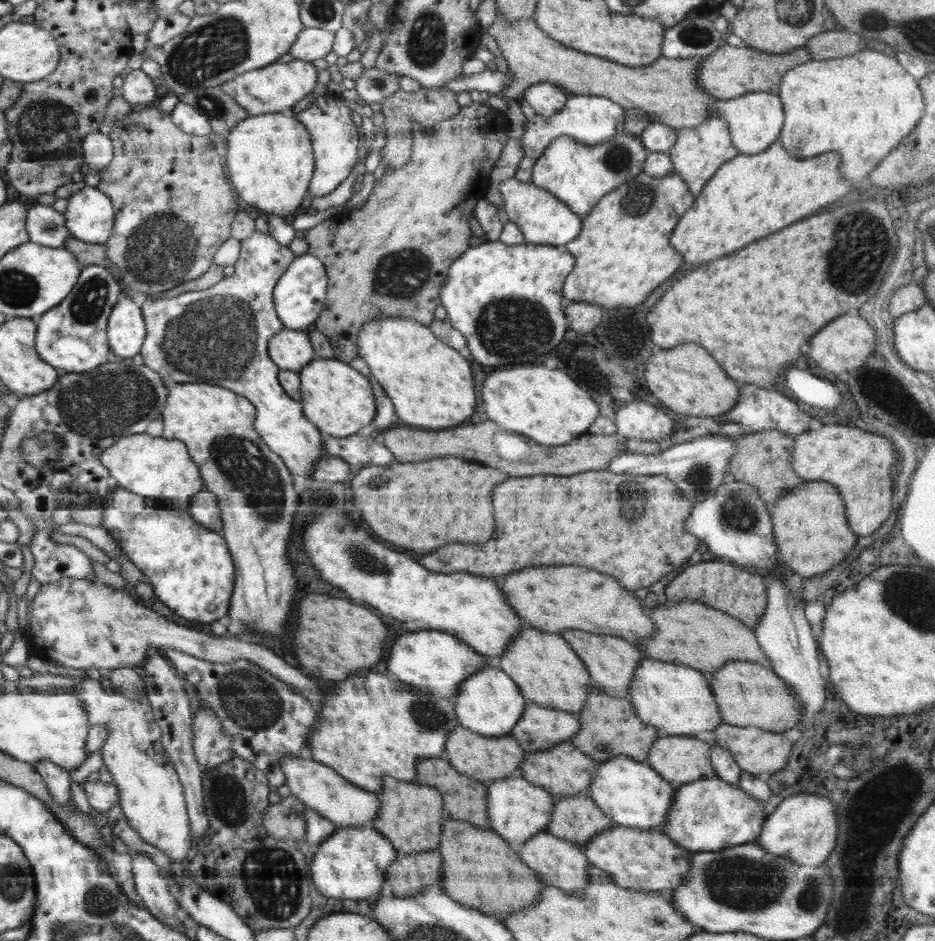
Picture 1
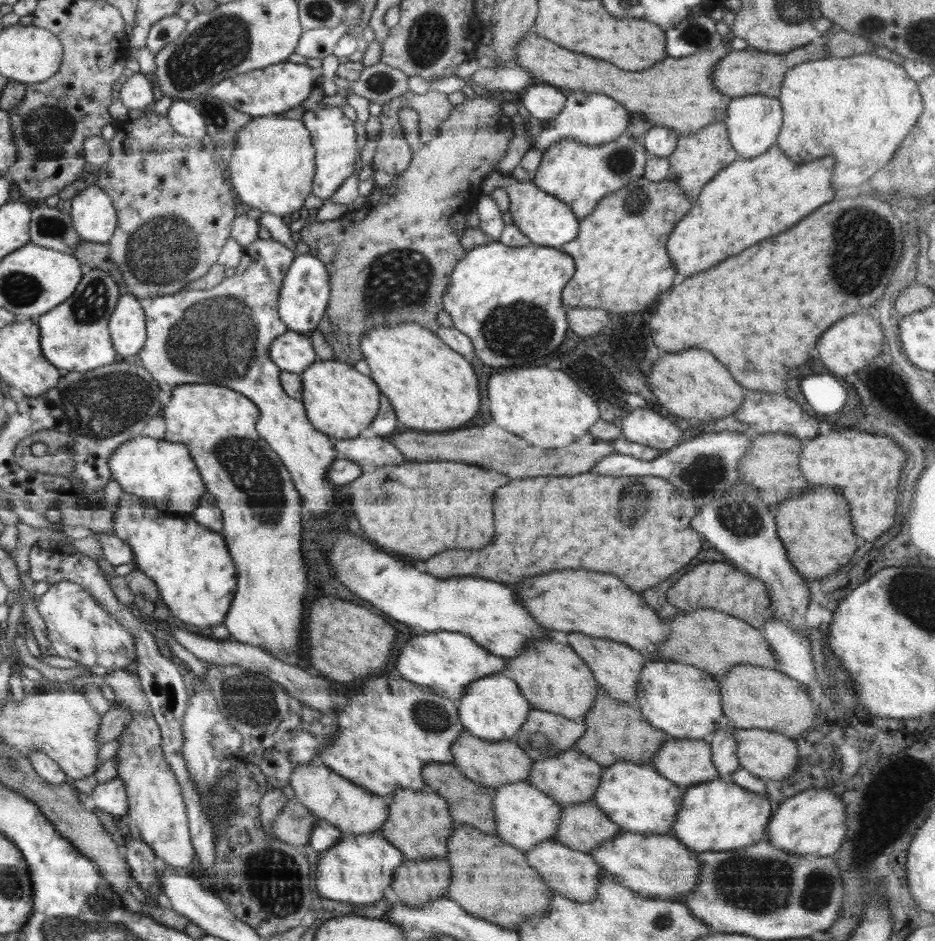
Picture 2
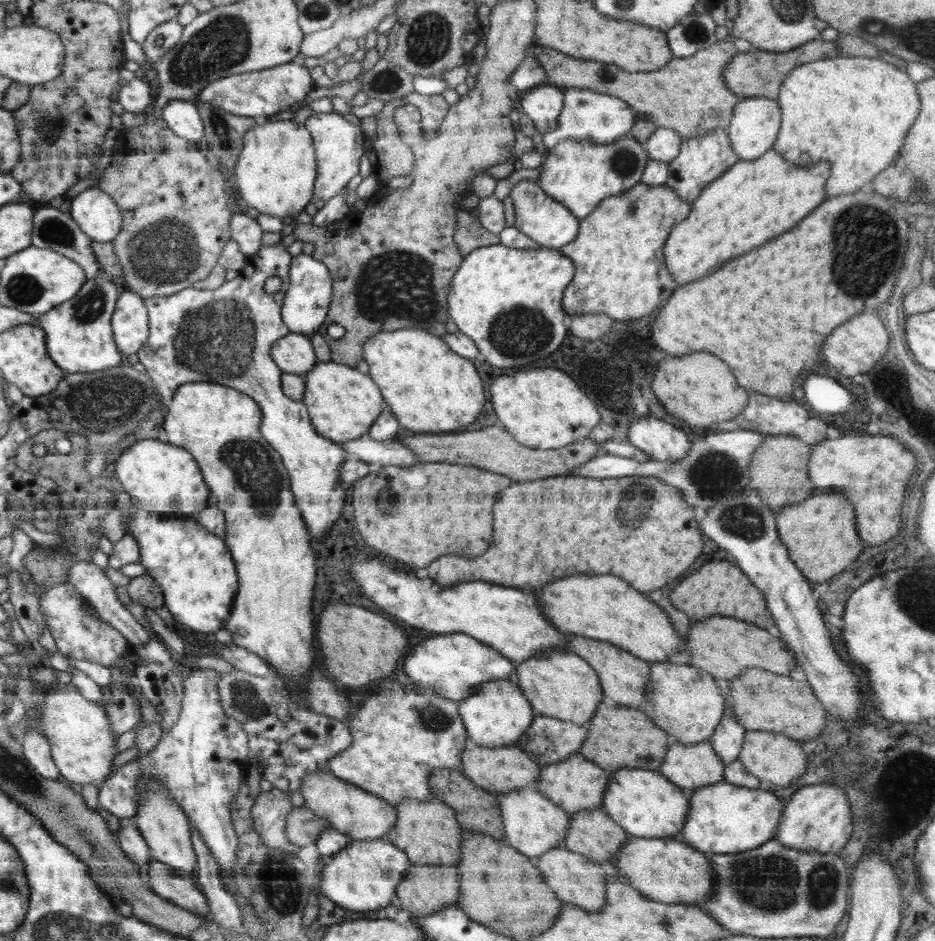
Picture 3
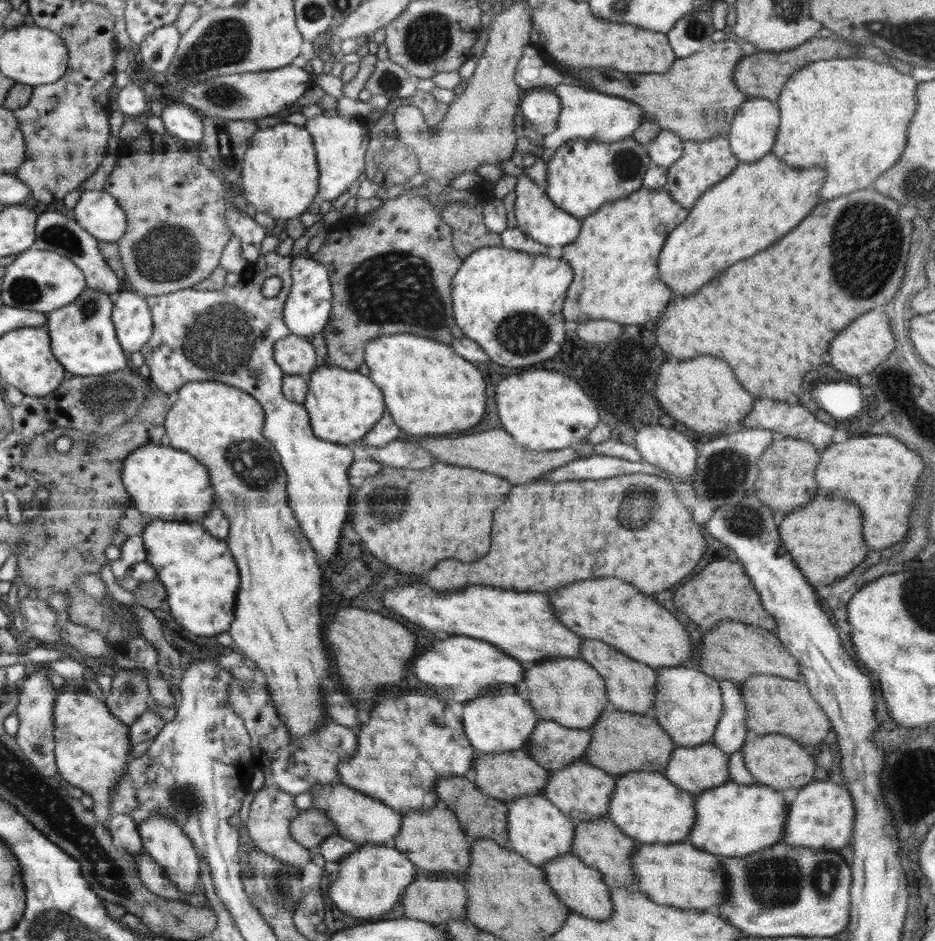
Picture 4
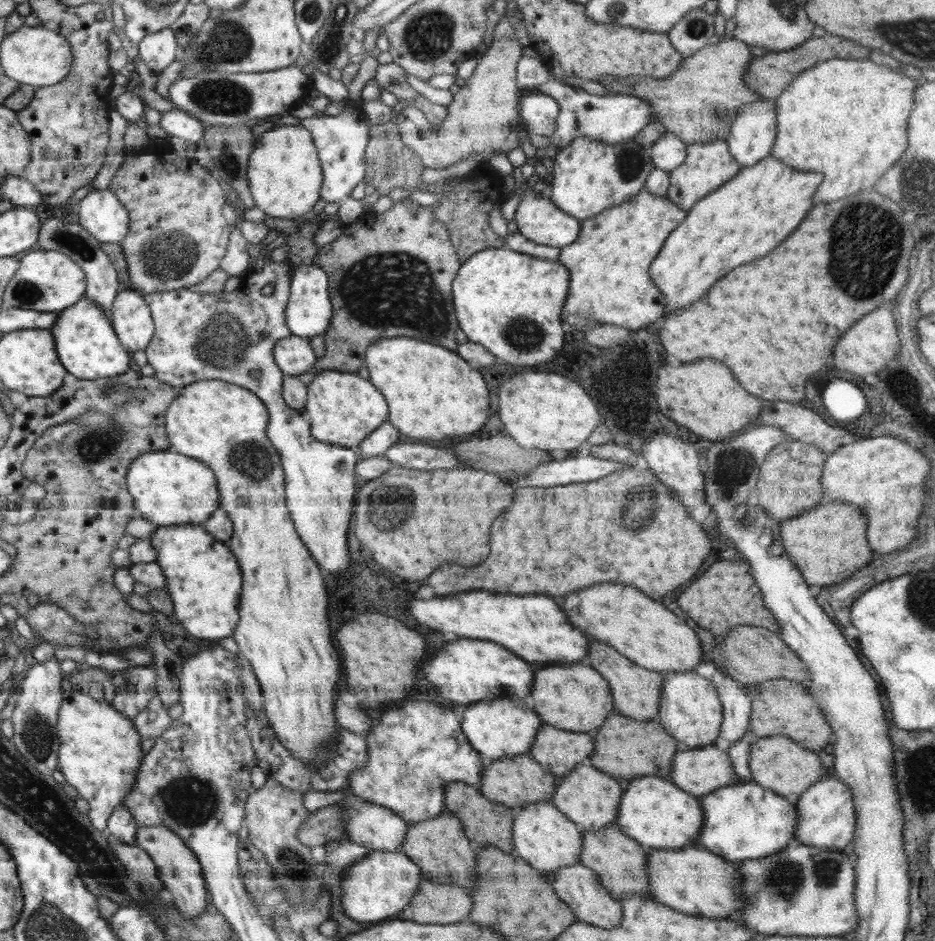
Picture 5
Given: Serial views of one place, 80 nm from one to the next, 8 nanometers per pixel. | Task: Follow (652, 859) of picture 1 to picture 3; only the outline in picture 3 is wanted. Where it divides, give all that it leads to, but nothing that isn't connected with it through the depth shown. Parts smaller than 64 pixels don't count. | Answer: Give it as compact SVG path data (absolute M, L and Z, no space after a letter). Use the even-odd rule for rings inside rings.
M631 836L615 852L611 864L624 872L628 884L645 897L666 904L698 906L711 897L713 864L709 855L697 851L680 838L644 838Z

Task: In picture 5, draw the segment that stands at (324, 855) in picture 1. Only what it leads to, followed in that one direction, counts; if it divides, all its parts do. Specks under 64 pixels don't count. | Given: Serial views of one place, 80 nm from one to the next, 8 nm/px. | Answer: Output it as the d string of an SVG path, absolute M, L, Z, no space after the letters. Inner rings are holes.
M372 850L348 868L344 868L344 899L341 900L348 918L358 922L380 922L397 918L409 908L423 878L420 867L403 852Z

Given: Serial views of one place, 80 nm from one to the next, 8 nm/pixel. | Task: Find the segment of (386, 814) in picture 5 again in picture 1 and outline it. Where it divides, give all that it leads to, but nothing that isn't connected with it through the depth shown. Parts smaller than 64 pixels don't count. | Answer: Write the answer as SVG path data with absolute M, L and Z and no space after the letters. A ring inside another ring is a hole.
M309 755L285 756L281 759L281 769L285 774L285 784L291 790L291 796L298 798L306 807L327 818L337 827L371 826L379 814L380 800L373 793L348 782L333 768L319 763Z

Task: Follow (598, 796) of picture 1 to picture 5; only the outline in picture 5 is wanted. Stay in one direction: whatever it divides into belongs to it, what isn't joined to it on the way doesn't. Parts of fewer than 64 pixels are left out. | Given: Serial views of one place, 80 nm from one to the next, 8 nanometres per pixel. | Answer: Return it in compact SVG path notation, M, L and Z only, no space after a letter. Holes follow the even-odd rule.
M645 775L623 782L622 786L624 789L618 805L616 824L626 836L634 839L648 850L650 848L674 850L686 846L699 846L699 836L703 829L704 820L703 806L700 804L699 798L694 797L689 792L684 792L670 780L663 779L660 776Z

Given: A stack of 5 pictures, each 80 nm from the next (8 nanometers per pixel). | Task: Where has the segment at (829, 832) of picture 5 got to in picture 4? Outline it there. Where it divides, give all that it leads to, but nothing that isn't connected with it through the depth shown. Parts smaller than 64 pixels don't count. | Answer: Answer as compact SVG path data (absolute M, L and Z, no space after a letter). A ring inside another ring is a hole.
M812 781L798 790L795 800L789 805L783 842L795 847L813 850L844 848L853 837L855 810L850 794L844 786L834 782Z

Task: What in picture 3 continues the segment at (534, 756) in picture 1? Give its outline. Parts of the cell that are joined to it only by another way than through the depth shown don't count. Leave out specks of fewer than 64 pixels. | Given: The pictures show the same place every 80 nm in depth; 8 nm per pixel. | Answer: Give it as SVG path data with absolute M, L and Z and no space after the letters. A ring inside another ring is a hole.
M578 752L556 764L543 765L535 788L570 816L589 808L602 808L608 783L609 774Z

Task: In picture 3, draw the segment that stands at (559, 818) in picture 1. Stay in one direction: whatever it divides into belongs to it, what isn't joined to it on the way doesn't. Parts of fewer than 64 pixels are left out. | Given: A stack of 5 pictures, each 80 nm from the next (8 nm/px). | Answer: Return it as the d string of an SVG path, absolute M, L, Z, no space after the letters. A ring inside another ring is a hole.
M589 808L570 815L564 847L606 866L629 837L604 809Z

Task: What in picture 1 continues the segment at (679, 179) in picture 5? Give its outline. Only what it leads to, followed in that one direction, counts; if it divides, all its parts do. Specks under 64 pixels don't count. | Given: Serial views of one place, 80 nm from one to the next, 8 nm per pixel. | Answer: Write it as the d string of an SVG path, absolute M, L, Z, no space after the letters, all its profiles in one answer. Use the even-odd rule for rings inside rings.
M715 113L696 128L677 130L676 142L667 153L672 161L671 174L682 177L694 198L710 178L714 177L718 168L739 155L738 149L732 144L728 123Z

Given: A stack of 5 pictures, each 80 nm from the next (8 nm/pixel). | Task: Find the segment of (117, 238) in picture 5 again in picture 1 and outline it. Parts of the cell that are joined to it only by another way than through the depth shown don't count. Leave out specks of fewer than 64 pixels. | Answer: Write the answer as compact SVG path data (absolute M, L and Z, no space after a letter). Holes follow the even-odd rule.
M89 185L68 198L64 216L71 236L92 244L105 243L114 226L110 198Z

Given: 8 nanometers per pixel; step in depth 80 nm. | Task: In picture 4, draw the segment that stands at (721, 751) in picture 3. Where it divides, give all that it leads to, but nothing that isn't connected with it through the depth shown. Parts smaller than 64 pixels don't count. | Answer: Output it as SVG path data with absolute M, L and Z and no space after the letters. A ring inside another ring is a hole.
M726 679L718 681L723 698L723 713L711 742L730 756L734 751L741 750L745 743L747 710L737 684Z

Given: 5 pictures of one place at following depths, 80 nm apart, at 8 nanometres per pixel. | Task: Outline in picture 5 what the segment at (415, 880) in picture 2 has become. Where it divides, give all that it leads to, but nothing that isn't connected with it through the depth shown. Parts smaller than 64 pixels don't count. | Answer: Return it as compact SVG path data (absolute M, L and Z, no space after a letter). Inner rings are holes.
M422 878L418 890L413 896L409 908L406 908L407 917L420 924L452 924L458 923L471 913L473 900L468 890L457 884L436 884Z

